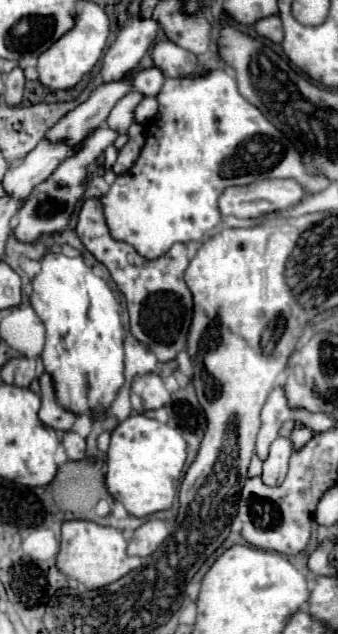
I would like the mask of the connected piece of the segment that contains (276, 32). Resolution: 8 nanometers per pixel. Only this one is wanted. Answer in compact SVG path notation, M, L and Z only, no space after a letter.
M268 16L264 20L256 22L256 32L264 38L270 38L272 42L282 42L284 34L282 34L282 22L278 16Z

